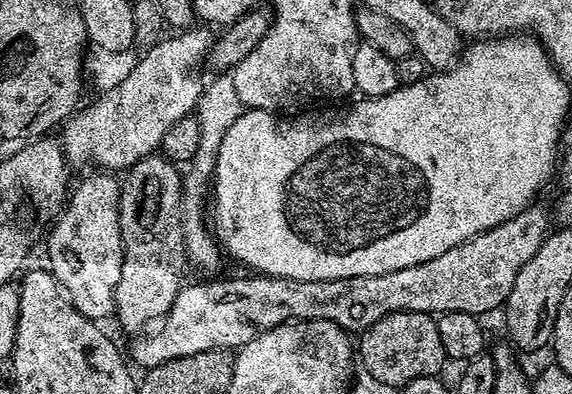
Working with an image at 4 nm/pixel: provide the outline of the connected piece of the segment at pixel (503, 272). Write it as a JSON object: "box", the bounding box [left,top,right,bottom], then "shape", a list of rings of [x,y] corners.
{"box":[131,205,550,369],"shape":[[[540,205],[527,207],[522,213],[510,217],[510,221],[502,221],[502,225],[494,225],[494,229],[478,233],[470,241],[454,249],[446,249],[446,253],[442,253],[442,257],[434,257],[434,261],[422,261],[422,265],[410,265],[410,269],[394,269],[394,273],[326,281],[275,279],[272,275],[256,273],[251,276],[253,279],[216,279],[213,283],[188,283],[181,287],[168,314],[159,324],[161,327],[153,335],[133,341],[131,362],[136,362],[141,369],[149,369],[174,358],[206,350],[239,349],[254,341],[254,337],[283,323],[294,323],[297,319],[330,321],[343,331],[362,333],[370,325],[382,321],[382,317],[399,311],[457,311],[477,317],[484,317],[487,311],[499,312],[510,297],[510,289],[514,289],[514,280],[518,278],[522,265],[526,265],[526,261],[530,261],[530,257],[538,253],[542,241],[550,234],[548,219],[550,223],[549,212],[547,215]]]}

